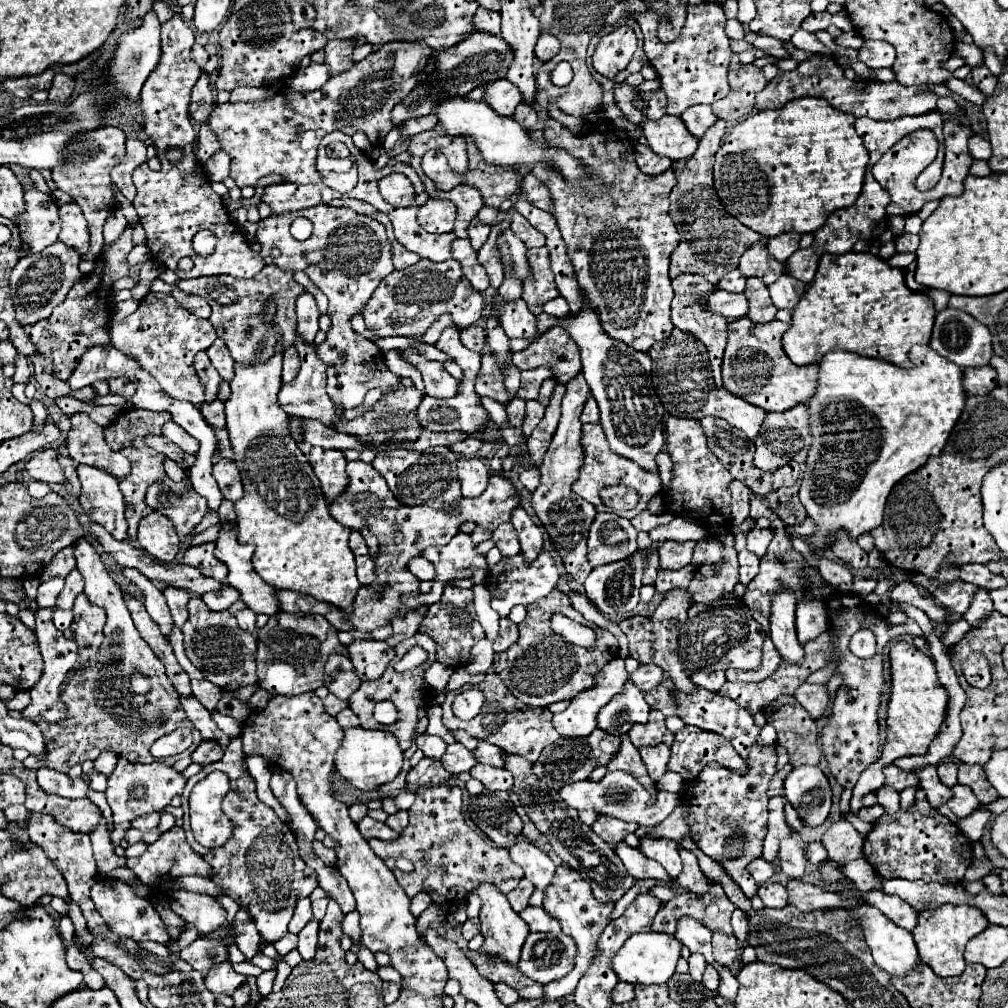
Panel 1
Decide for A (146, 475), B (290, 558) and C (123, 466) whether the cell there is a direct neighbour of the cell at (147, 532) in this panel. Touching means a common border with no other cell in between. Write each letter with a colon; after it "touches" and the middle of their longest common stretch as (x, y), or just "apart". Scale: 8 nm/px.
A: touches (138, 526)
B: apart
C: apart

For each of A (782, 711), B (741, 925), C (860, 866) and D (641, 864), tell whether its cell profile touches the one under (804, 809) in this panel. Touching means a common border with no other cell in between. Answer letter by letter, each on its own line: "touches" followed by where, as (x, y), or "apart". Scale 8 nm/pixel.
A: touches (806, 764)
B: apart
C: apart
D: apart

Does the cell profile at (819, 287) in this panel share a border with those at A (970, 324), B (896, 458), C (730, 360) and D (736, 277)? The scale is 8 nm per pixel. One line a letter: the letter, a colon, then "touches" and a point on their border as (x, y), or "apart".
A: touches (932, 328)
B: touches (877, 358)
C: touches (788, 356)
D: apart

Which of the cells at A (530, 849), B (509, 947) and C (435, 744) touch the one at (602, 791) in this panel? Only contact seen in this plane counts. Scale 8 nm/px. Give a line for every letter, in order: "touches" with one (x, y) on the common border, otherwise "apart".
A: apart
B: apart
C: apart

